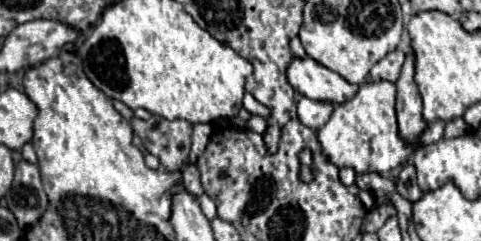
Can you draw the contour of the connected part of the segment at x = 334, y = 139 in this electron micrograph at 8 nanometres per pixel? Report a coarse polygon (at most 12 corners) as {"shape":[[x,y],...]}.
{"shape":[[368,80],[336,106],[318,142],[338,168],[388,174],[420,140],[398,132],[394,82]]}

